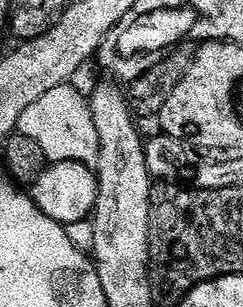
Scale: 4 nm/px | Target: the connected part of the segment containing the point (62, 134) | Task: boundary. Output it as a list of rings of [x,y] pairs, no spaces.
[[[67,83],[48,91],[44,99],[36,99],[36,103],[20,115],[17,132],[33,139],[44,151],[47,162],[83,161],[93,166],[100,155],[100,139],[96,135],[96,123],[92,119],[87,94],[74,87]]]

